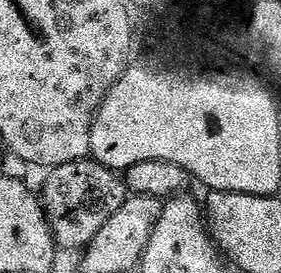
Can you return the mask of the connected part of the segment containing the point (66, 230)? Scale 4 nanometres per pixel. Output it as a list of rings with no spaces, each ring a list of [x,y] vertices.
[[[91,158],[66,162],[66,166],[51,169],[47,176],[42,203],[52,226],[52,237],[61,248],[87,248],[90,242],[94,242],[98,230],[122,210],[130,195],[125,177],[117,169],[102,166]]]

